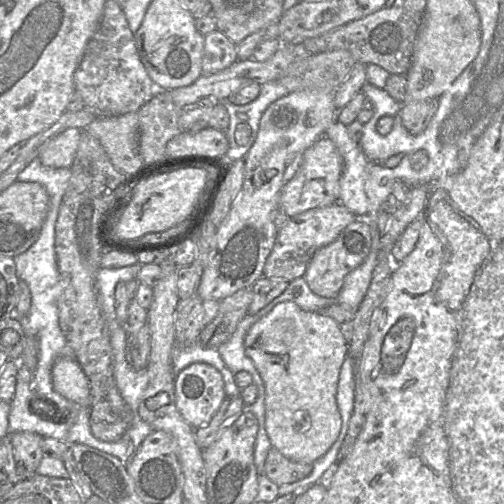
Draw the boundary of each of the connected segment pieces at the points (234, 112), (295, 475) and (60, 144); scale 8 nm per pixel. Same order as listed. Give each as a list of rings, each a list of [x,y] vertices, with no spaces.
[[[270,81],[261,85],[261,91],[259,96],[249,104],[234,105],[229,100],[218,101],[224,103],[230,117],[228,129],[225,131],[229,142],[229,149],[226,153],[225,158],[229,162],[245,158],[248,151],[250,150],[250,148],[256,140],[259,130],[260,119],[264,111],[271,103],[273,103],[281,97],[286,96],[288,93],[288,89],[284,87],[281,83],[279,83],[278,81]]]
[[[271,447],[263,473],[276,485],[281,486],[306,478],[313,469],[313,463],[302,463],[288,459],[276,448]]]
[[[69,128],[45,143],[38,155],[41,163],[49,168],[71,167],[81,132],[78,128]]]

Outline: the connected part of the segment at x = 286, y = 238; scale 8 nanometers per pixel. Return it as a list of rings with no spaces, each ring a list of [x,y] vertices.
[[[340,202],[309,209],[290,217],[277,231],[274,246],[263,269],[263,276],[270,279],[284,279],[288,282],[303,277],[315,252],[332,243],[355,220],[357,216]]]

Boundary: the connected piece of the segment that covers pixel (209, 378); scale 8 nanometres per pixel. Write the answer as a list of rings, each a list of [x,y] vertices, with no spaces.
[[[192,363],[176,375],[175,405],[194,429],[210,422],[225,397],[222,374],[207,363]]]

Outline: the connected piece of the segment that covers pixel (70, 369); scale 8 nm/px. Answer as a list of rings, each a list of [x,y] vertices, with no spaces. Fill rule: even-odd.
[[[59,357],[51,370],[56,392],[70,401],[91,408],[90,383],[75,358]]]

